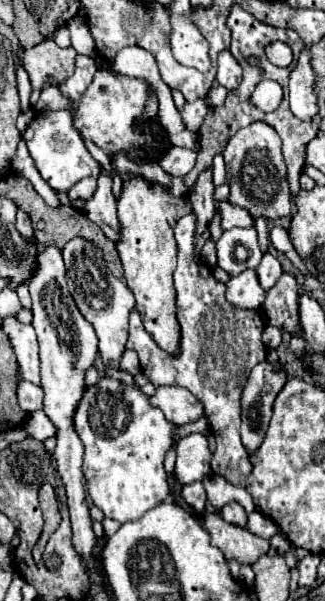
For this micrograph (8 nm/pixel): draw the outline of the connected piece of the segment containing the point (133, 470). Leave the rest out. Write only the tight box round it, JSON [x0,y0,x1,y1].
[75,377,173,523]

